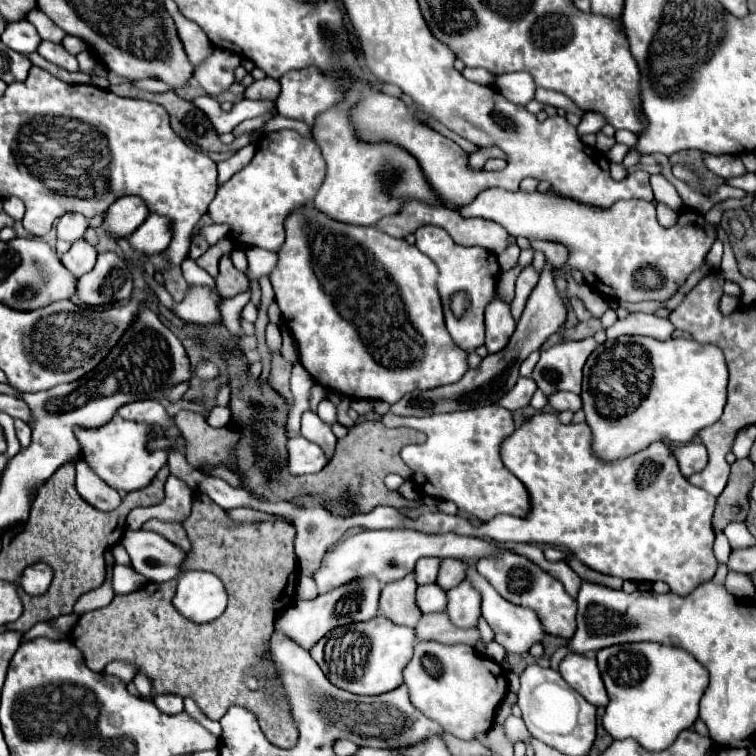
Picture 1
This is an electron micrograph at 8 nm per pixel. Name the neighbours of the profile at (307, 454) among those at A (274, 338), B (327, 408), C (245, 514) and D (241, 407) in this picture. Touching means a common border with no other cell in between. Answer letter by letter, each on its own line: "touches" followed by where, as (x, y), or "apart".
A: apart
B: apart
C: apart
D: touches (299, 474)

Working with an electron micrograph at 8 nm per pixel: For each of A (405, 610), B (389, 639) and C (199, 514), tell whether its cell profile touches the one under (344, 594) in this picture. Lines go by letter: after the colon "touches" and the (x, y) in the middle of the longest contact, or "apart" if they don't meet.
A: touches (379, 599)
B: touches (344, 624)
C: touches (280, 612)

